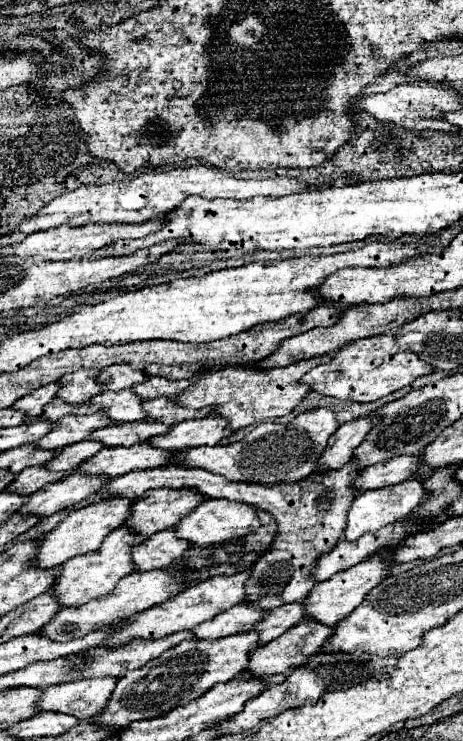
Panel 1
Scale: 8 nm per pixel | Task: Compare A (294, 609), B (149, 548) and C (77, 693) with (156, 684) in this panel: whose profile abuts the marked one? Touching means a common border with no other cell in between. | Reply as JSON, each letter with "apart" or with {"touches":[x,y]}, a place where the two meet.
{"A":{"touches":[258,636]},"B":"apart","C":{"touches":[108,702]}}

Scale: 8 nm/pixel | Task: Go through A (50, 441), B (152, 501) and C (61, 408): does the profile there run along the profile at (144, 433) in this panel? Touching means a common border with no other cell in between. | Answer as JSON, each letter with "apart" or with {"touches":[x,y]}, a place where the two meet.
{"A":{"touches":[96,428]},"B":"apart","C":"apart"}

